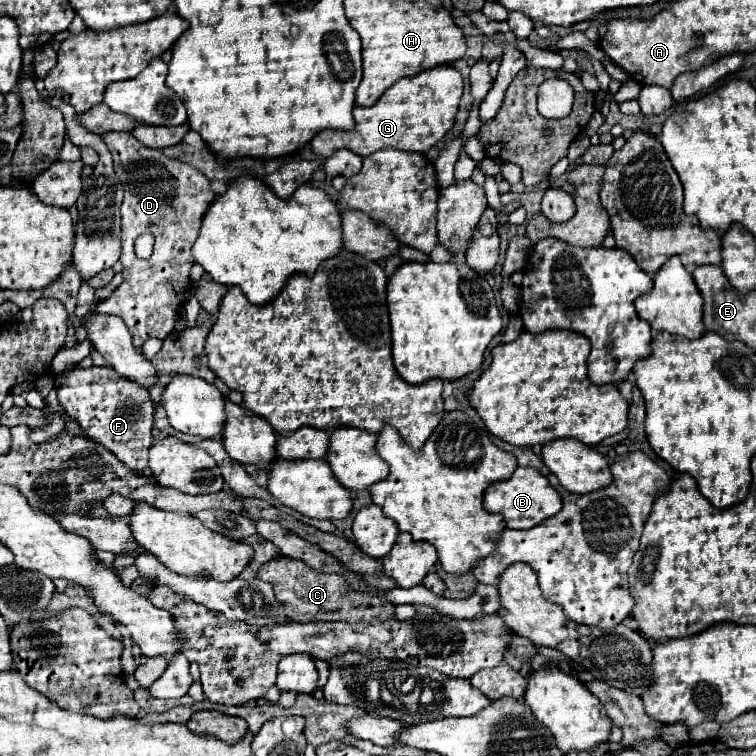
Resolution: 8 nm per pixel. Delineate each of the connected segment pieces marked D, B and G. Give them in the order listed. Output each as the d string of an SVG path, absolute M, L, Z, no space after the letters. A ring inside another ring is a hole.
M127 131L103 133L103 141L113 155L115 175L125 191L121 203L123 283L107 299L99 301L95 311L121 317L131 331L133 347L141 351L141 345L147 339L165 339L167 333L173 331L173 321L187 297L183 293L189 289L189 269L195 263L191 245L199 233L203 209L207 209L207 201L211 201L215 193L209 189L209 181L201 171L177 159L165 157L163 153L161 169L151 169L159 167L159 149L145 147ZM141 233L151 233L155 237L149 261L141 261L133 253L133 243Z
M517 467L509 479L491 483L489 489L485 489L483 507L491 513L503 515L509 529L531 529L561 511L561 497L537 469Z
M437 65L421 71L413 77L403 77L391 85L375 105L355 107L353 131L319 131L311 139L311 149L317 157L327 159L339 149L351 149L353 153L367 157L381 149L401 149L427 153L443 135L453 127L453 119L463 93L463 77L451 65Z

